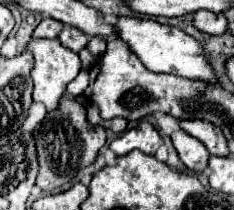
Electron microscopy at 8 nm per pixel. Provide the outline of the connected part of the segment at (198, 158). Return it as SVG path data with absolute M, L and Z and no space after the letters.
M175 130L171 134L173 146L179 152L179 158L183 160L183 164L195 172L203 172L207 168L207 160L209 160L209 152L207 148L193 136L189 136L183 130Z

